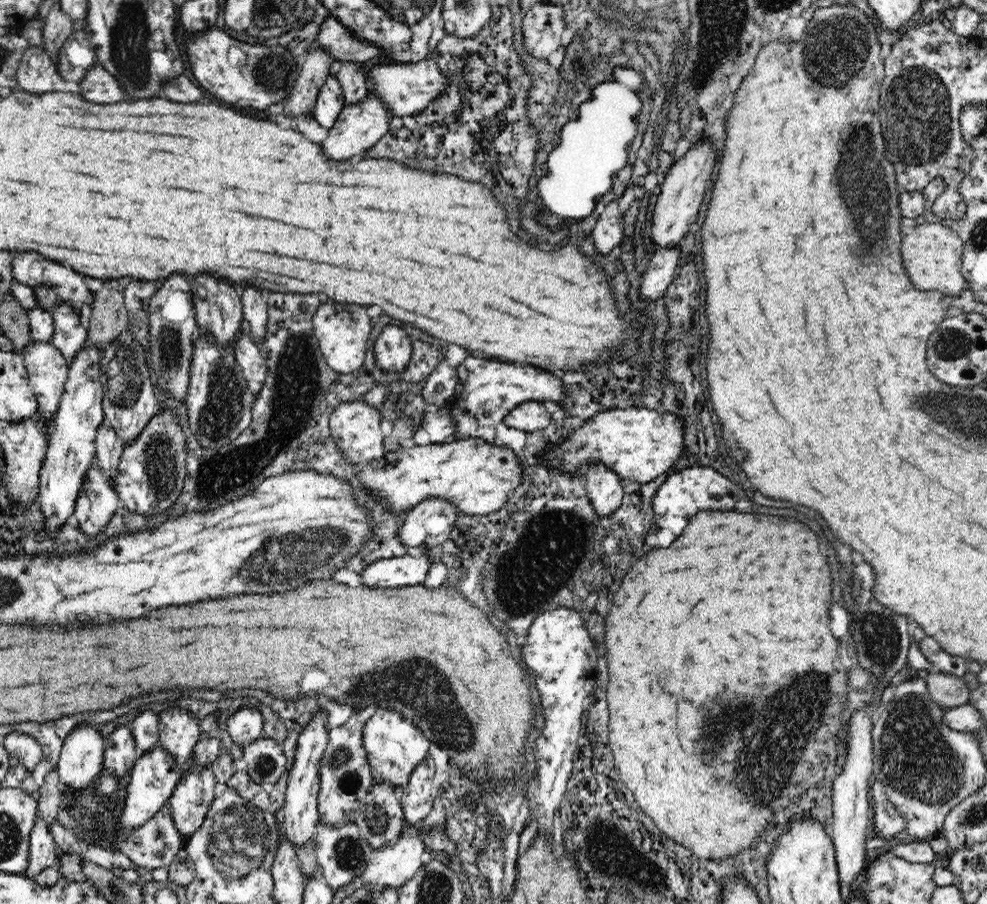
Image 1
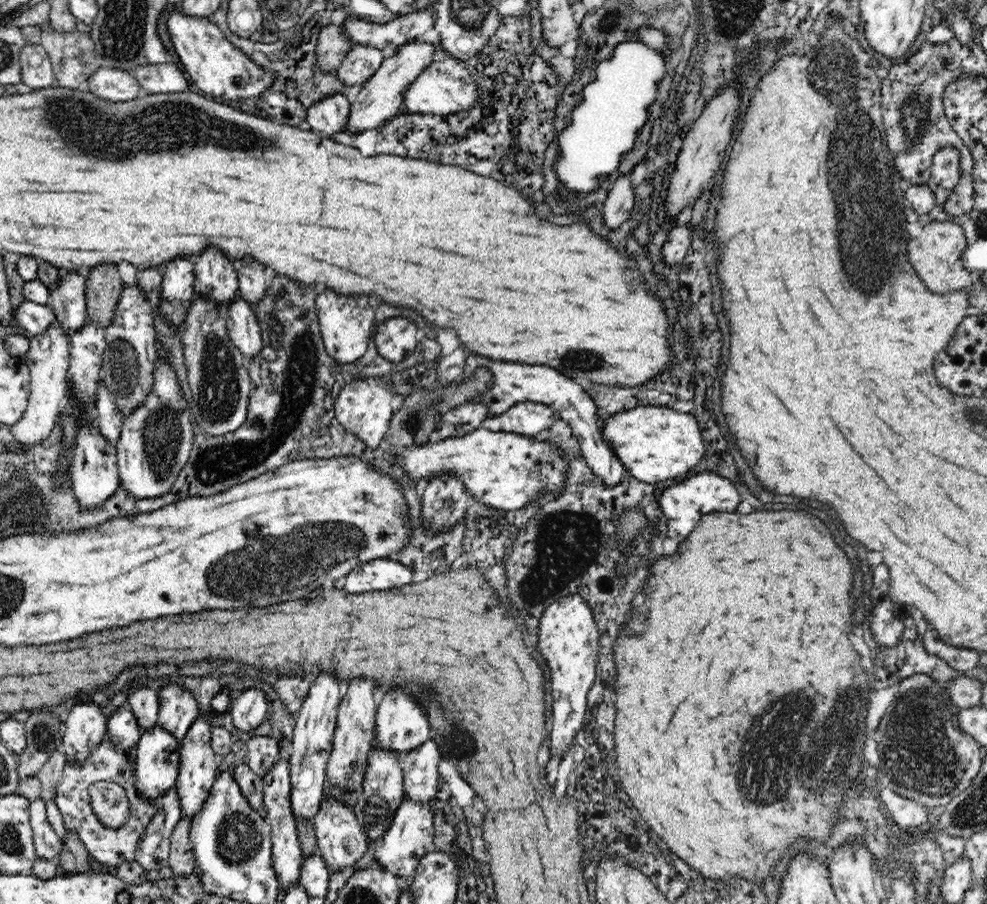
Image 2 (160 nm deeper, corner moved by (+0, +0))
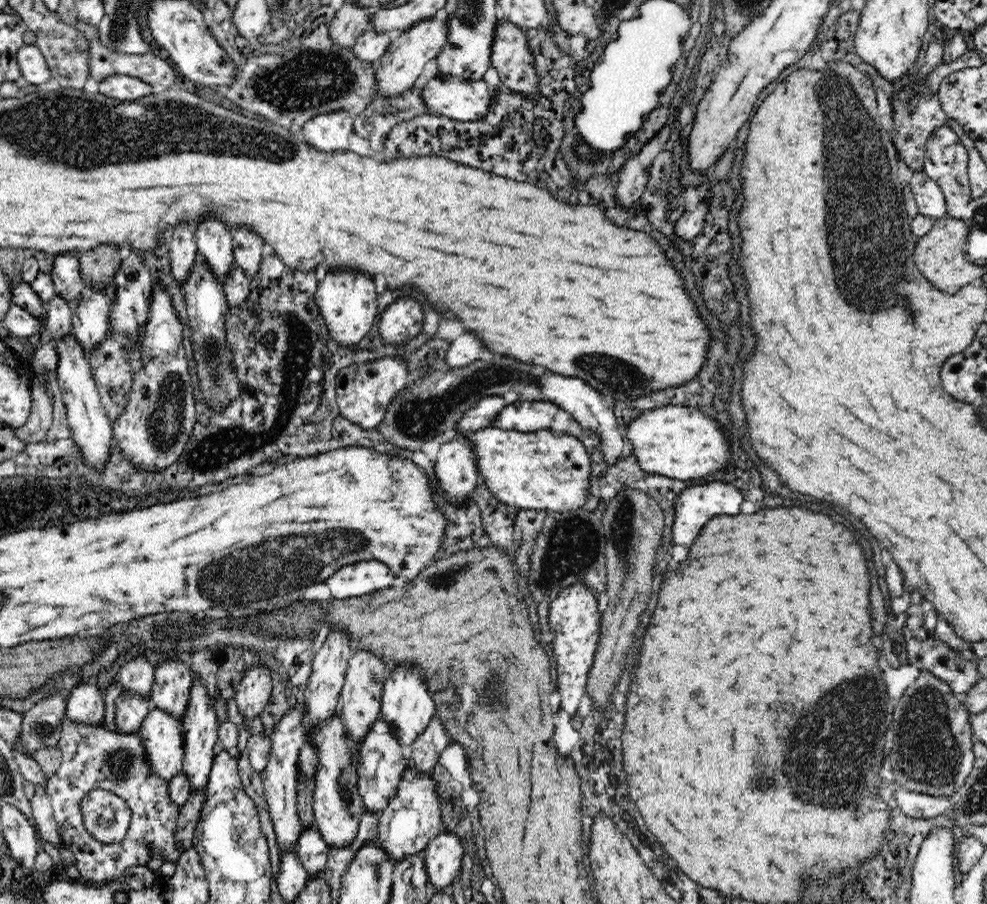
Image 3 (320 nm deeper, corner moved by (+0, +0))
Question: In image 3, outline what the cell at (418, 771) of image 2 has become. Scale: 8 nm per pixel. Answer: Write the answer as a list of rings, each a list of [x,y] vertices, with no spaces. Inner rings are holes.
[[[432,717],[428,728],[411,744],[412,755],[407,759],[407,767],[414,767],[418,773],[430,775],[438,763],[440,753],[450,741],[450,734],[440,717]]]

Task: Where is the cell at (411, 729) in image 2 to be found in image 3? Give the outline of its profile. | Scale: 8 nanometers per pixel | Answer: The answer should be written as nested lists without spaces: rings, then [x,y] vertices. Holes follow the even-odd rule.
[[[400,664],[385,678],[383,685],[381,718],[389,724],[392,734],[398,737],[402,746],[411,745],[428,728],[430,719],[435,716],[435,702],[428,691],[428,685],[424,683],[424,672],[420,666]]]

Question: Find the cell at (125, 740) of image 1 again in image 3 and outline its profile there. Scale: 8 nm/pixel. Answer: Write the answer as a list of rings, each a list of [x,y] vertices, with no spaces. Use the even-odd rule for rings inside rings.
[[[124,690],[115,702],[114,722],[120,734],[136,734],[139,732],[142,721],[151,711],[151,699],[146,699],[134,691]]]

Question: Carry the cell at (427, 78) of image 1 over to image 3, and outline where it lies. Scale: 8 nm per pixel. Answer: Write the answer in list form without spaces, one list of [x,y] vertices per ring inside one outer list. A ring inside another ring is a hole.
[[[436,74],[422,88],[422,99],[434,115],[478,122],[488,114],[492,96],[482,79],[458,80]]]

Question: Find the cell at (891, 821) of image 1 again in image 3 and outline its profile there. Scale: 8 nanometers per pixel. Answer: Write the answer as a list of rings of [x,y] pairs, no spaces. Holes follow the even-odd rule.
[[[894,787],[894,799],[904,814],[912,818],[923,819],[944,815],[947,807],[951,805],[952,797],[932,796]]]

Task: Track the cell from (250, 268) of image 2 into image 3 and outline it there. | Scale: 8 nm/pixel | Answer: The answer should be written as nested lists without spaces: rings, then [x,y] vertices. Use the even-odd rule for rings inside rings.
[[[238,228],[234,232],[234,259],[250,280],[257,273],[258,260],[262,261],[262,246],[264,242],[256,232],[248,228]]]

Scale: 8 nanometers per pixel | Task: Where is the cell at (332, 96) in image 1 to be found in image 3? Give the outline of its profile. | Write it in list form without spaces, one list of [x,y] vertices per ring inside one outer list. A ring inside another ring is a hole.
[[[337,111],[309,119],[303,126],[302,140],[322,152],[349,150],[348,138],[353,130],[353,118],[350,113]]]

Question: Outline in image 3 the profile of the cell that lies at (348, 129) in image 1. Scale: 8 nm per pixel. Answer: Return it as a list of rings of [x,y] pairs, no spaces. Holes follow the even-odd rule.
[[[437,14],[434,18],[421,20],[406,29],[399,38],[391,42],[386,54],[380,59],[380,64],[374,64],[376,68],[376,97],[391,97],[405,93],[414,86],[414,82],[420,76],[426,62],[438,57],[442,48],[446,45],[448,32],[448,15]]]

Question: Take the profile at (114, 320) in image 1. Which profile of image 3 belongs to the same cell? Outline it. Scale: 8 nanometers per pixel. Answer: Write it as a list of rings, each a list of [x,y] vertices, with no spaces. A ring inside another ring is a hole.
[[[96,246],[82,252],[78,258],[81,277],[86,285],[113,289],[113,280],[122,262],[116,246]]]

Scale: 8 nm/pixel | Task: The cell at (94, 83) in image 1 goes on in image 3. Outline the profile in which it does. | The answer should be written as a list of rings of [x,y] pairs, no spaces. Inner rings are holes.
[[[112,74],[99,82],[99,92],[119,101],[138,101],[152,94],[152,85],[126,74]]]

